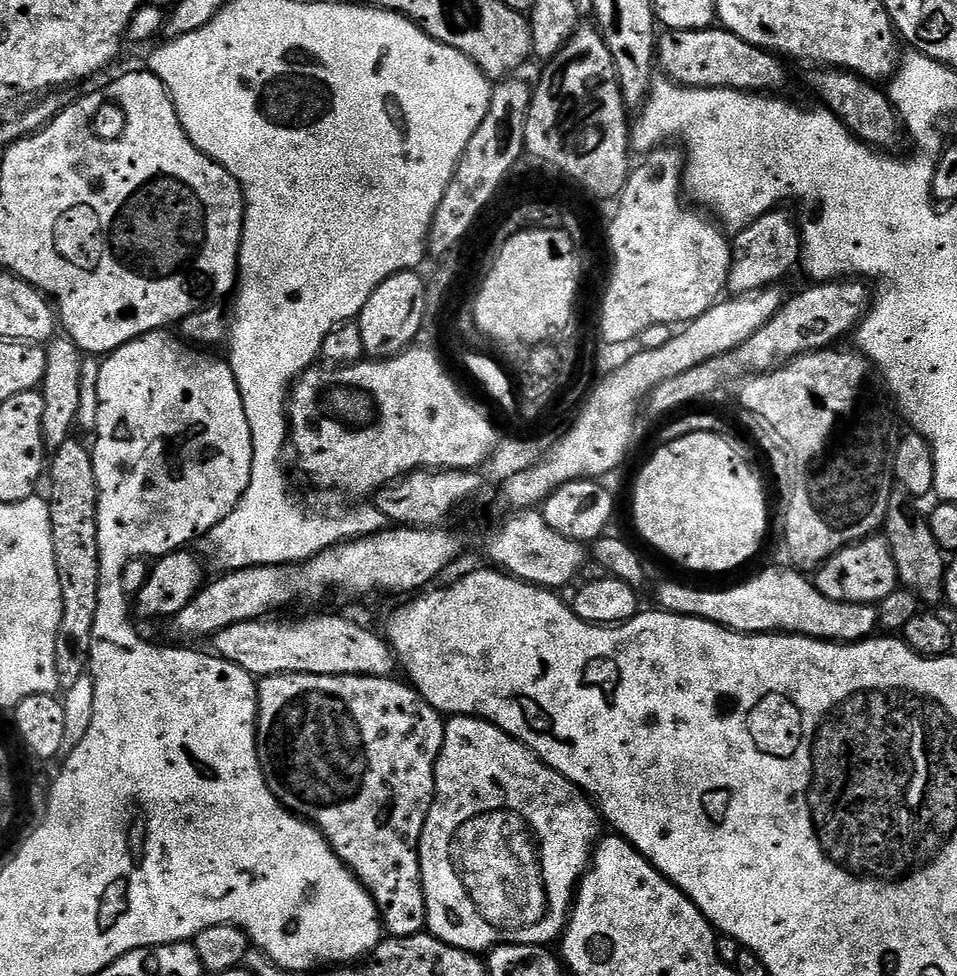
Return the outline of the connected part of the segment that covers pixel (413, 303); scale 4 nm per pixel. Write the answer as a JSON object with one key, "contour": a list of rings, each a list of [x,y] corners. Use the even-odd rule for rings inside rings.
{"contour":[[[416,270],[406,272],[395,272],[390,278],[386,278],[370,294],[366,306],[362,306],[358,317],[358,323],[362,330],[362,346],[364,356],[374,360],[389,360],[392,356],[397,356],[399,352],[405,352],[408,348],[417,343],[416,335],[420,332],[420,327],[426,324],[424,315],[428,309],[428,286],[425,277],[420,277],[421,273]]]}

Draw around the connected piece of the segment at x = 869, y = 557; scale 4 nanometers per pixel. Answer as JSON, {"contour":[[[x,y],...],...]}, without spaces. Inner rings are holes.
{"contour":[[[873,534],[865,540],[838,550],[829,560],[825,560],[819,568],[815,569],[814,583],[818,590],[822,590],[822,594],[826,594],[826,598],[834,598],[834,602],[862,602],[863,604],[879,605],[882,598],[895,592],[898,587],[896,563],[888,541],[884,539],[883,535]]]}

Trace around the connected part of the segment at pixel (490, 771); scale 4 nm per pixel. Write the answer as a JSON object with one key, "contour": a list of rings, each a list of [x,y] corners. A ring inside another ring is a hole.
{"contour":[[[477,716],[451,717],[445,723],[442,750],[440,757],[436,759],[436,795],[428,811],[420,839],[420,877],[428,911],[427,931],[450,946],[473,954],[491,950],[497,944],[506,944],[506,938],[504,938],[504,934],[494,930],[488,916],[484,916],[482,908],[478,906],[478,902],[468,900],[464,896],[464,890],[462,890],[460,882],[456,880],[452,866],[448,864],[446,846],[448,846],[448,838],[450,838],[448,834],[454,832],[456,824],[464,822],[466,818],[480,812],[482,808],[496,808],[496,806],[512,806],[512,808],[520,810],[528,820],[532,820],[532,824],[536,826],[536,830],[540,832],[540,836],[546,842],[544,844],[544,862],[546,862],[548,888],[552,894],[552,910],[542,924],[538,924],[536,928],[532,928],[528,932],[522,932],[522,944],[548,946],[561,939],[572,910],[576,889],[592,863],[592,853],[602,836],[602,831],[600,832],[602,817],[595,803],[577,784],[567,780],[563,774],[554,770],[543,760],[539,760],[523,742],[515,740],[513,736],[506,734],[498,726],[491,724],[489,720],[479,720]]]}

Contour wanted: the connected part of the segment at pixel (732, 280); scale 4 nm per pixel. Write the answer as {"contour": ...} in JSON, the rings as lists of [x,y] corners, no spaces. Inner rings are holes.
{"contour":[[[784,210],[767,212],[747,228],[739,229],[734,236],[732,269],[728,275],[727,291],[732,294],[751,294],[761,288],[775,285],[792,267],[802,260],[800,229],[788,221]],[[736,236],[736,240],[735,240]]]}

